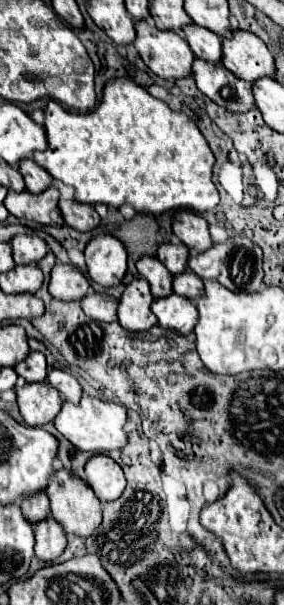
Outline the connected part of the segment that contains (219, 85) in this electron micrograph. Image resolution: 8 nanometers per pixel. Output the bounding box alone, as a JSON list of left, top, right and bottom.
[192,59,254,113]

